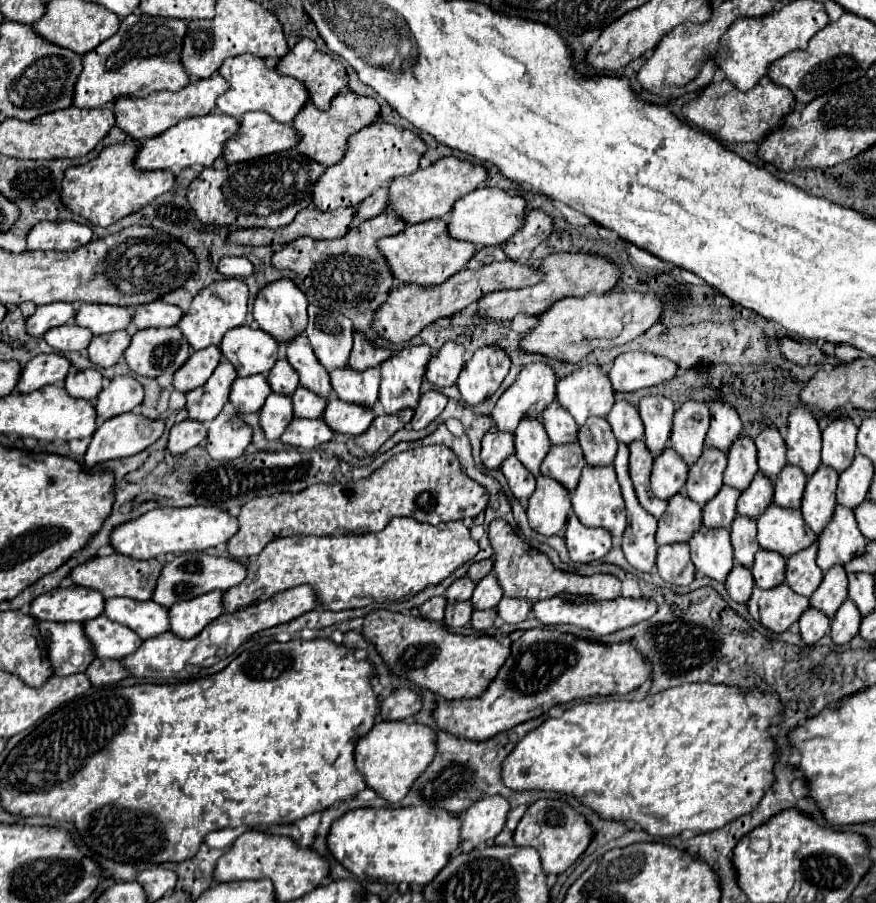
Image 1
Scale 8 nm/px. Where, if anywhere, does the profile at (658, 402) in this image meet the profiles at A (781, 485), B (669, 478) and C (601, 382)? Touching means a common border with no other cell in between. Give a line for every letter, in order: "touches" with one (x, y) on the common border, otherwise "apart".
A: apart
B: touches (661, 453)
C: apart

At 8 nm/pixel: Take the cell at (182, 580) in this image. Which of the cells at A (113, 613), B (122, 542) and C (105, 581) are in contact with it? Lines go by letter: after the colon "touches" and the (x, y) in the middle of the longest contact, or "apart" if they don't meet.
A: touches (158, 603)
B: touches (192, 551)
C: touches (156, 580)

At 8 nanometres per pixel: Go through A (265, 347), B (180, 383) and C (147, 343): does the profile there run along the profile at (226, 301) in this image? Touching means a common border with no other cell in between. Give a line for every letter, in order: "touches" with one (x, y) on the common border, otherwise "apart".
A: touches (230, 329)
B: touches (206, 347)
C: touches (184, 337)

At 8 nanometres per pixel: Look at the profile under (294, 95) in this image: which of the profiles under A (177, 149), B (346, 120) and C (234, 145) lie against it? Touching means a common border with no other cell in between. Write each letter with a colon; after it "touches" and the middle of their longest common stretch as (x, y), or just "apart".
A: touches (226, 114)
B: touches (298, 112)
C: touches (268, 115)

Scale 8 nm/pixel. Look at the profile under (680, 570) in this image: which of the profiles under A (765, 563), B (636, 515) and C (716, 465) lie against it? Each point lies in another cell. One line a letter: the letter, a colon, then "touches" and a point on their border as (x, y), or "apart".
A: apart
B: touches (655, 558)
C: apart

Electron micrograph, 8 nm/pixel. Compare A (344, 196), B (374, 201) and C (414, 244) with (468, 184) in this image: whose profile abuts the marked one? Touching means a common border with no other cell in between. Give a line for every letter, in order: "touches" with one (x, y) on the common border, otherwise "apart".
A: touches (403, 175)
B: touches (387, 197)
C: touches (426, 220)

